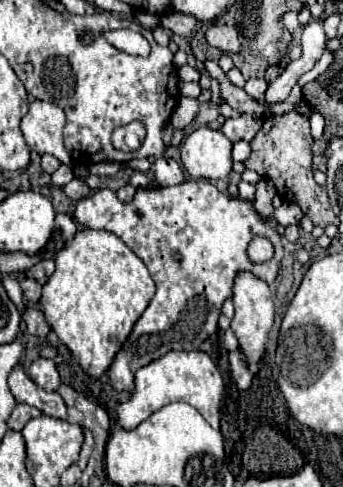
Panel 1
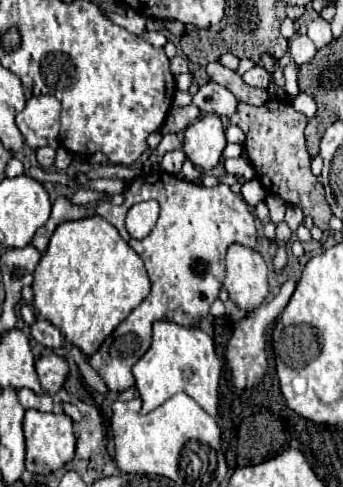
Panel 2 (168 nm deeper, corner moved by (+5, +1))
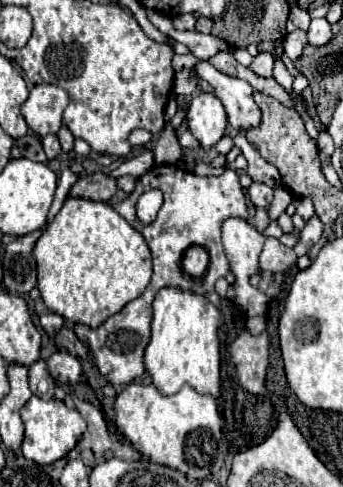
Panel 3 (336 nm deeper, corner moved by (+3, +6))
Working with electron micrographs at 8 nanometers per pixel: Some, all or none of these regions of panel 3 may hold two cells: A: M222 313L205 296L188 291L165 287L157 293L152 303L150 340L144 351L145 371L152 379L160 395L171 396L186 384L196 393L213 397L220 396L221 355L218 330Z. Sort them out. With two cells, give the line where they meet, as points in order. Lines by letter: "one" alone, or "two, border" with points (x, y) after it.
A: one

